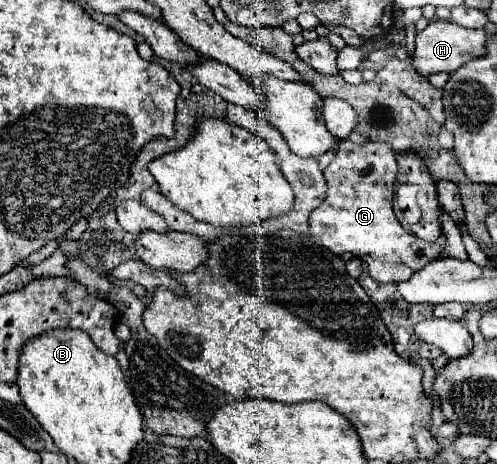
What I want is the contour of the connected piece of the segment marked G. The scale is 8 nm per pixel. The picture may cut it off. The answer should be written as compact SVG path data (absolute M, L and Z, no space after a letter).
M342 141L336 157L344 157L344 165L336 163L336 161L332 161L328 165L328 169L323 173L326 187L328 187L328 195L326 195L324 203L310 215L310 231L314 237L318 237L322 241L324 247L334 251L334 255L352 253L354 257L362 259L368 265L370 277L376 279L378 283L406 281L406 279L410 279L410 275L414 271L420 271L424 267L424 263L430 263L434 259L442 257L444 247L446 247L446 233L442 235L442 239L438 239L438 243L426 243L426 241L418 239L416 235L406 233L394 215L392 197L394 197L394 181L396 181L398 167L396 167L396 155L390 145L374 143L374 141L356 145L352 141Z

